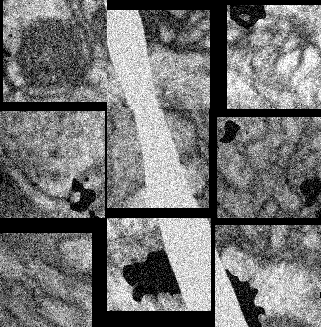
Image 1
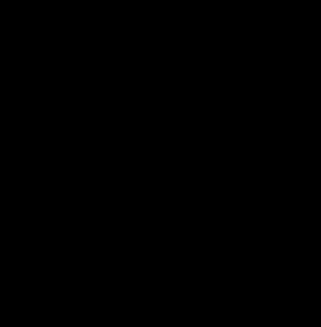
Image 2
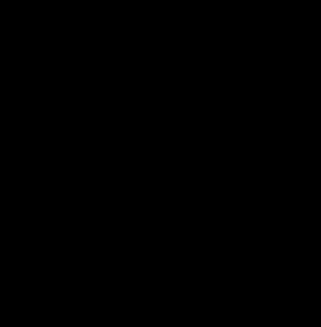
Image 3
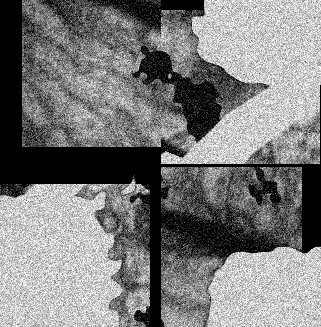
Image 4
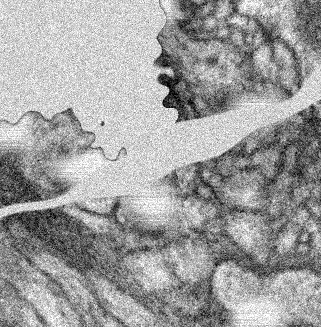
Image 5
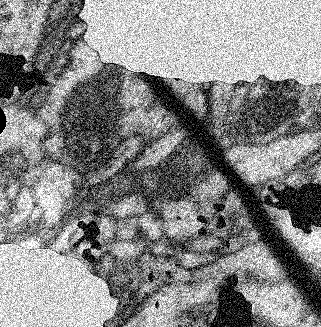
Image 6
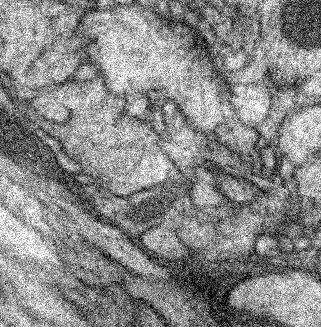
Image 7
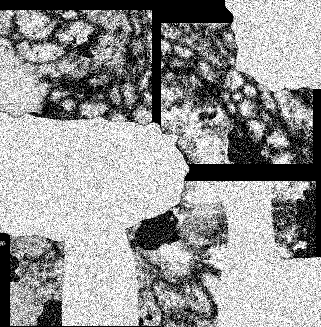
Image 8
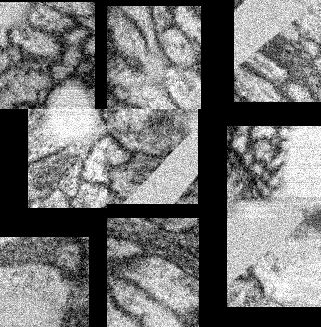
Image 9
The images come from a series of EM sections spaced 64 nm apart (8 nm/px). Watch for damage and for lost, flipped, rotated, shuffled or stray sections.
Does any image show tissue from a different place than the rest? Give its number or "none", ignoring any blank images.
6

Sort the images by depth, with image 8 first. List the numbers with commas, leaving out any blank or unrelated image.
8, 7, 9, 4, 1, 5

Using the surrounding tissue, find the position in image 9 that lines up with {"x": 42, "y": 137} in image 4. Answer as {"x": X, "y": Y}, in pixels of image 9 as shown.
{"x": 119, "y": 86}

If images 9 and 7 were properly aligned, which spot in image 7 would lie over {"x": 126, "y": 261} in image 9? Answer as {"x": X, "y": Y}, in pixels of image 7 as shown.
{"x": 163, "y": 290}

